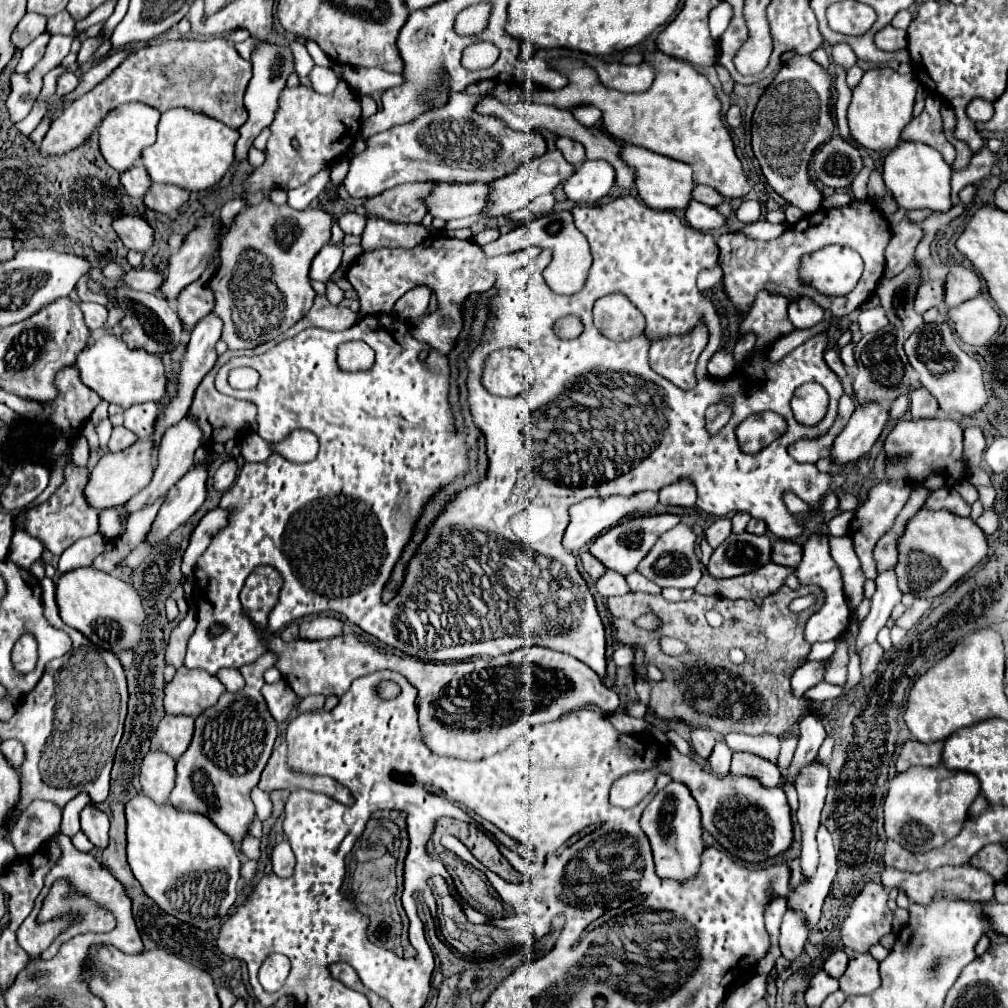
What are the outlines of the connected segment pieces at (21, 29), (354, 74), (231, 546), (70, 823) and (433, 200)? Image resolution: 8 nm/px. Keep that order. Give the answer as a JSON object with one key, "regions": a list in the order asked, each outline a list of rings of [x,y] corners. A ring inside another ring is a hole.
{"regions":[[[[27,13],[19,21],[19,25],[15,27],[15,31],[11,35],[11,43],[17,49],[25,49],[35,37],[39,37],[45,31],[45,25],[47,25],[47,17],[39,17],[35,13]]],[[[339,65],[345,73],[345,81],[351,81],[351,87],[357,95],[369,95],[375,91],[383,91],[395,85],[401,85],[401,75],[387,73],[383,69],[367,69],[367,67],[351,67],[351,65]]],[[[367,315],[351,329],[335,333],[315,327],[305,329],[263,355],[231,359],[219,369],[215,385],[225,395],[247,399],[257,405],[257,433],[267,443],[279,443],[293,429],[309,429],[319,437],[321,449],[315,461],[301,465],[283,459],[279,453],[273,453],[261,463],[245,463],[235,483],[221,497],[219,507],[229,511],[229,521],[213,537],[195,567],[194,592],[205,599],[195,599],[197,629],[189,639],[185,657],[189,669],[203,669],[211,675],[217,675],[223,667],[239,669],[253,663],[267,653],[265,637],[279,633],[295,619],[321,611],[341,611],[347,615],[351,595],[371,593],[371,583],[381,583],[383,593],[391,567],[397,563],[395,555],[401,553],[411,539],[411,523],[417,523],[419,513],[423,513],[423,507],[435,493],[467,471],[463,433],[455,429],[449,407],[449,361],[431,345],[417,341],[411,335],[409,323],[395,315]],[[377,321],[393,321],[393,331],[387,331]],[[353,339],[365,341],[375,351],[375,365],[367,373],[343,373],[337,367],[338,346]],[[421,351],[429,351],[427,363],[417,359]],[[243,365],[259,371],[259,383],[247,391],[231,389],[227,375],[231,369]],[[257,565],[271,565],[285,579],[279,603],[269,615],[267,629],[255,627],[253,621],[243,615],[239,601],[241,587]],[[213,623],[225,625],[225,631],[217,637],[209,637],[209,627]]],[[[81,793],[79,797],[71,799],[65,809],[63,809],[63,821],[61,821],[61,833],[65,833],[67,837],[73,837],[81,827],[79,827],[79,811],[83,807],[91,805],[91,797],[87,793]]],[[[487,183],[437,185],[425,199],[429,213],[445,221],[479,215],[489,205],[491,187]]]]}

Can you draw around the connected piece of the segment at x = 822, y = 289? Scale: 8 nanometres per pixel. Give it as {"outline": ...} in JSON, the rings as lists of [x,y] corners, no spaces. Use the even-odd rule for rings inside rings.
{"outline":[[[829,245],[811,257],[803,257],[803,279],[811,281],[819,293],[849,293],[863,273],[863,259],[847,247]]]}

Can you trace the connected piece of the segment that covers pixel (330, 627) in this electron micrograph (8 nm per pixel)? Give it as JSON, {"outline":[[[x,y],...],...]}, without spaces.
{"outline":[[[313,615],[301,621],[299,635],[303,639],[329,639],[343,633],[343,621],[327,615]]]}

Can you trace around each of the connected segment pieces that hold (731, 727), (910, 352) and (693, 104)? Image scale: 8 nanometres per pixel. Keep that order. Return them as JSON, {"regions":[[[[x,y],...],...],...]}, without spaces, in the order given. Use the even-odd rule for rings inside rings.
{"regions":[[[[783,585],[779,593],[773,593],[757,607],[753,601],[731,601],[719,595],[699,595],[695,593],[689,601],[671,603],[661,595],[649,593],[627,593],[623,597],[609,597],[607,607],[613,615],[613,625],[617,629],[617,639],[627,645],[641,645],[649,655],[649,663],[657,665],[663,671],[663,681],[651,681],[651,701],[649,707],[661,719],[685,721],[691,727],[713,729],[721,735],[725,733],[747,733],[761,735],[769,733],[781,737],[793,729],[805,715],[813,713],[823,719],[821,709],[813,709],[813,701],[807,697],[795,697],[791,693],[791,673],[801,667],[811,651],[811,645],[803,637],[805,621],[815,613],[815,607],[801,613],[791,613],[789,603],[805,593],[817,595],[817,605],[825,601],[825,593],[819,587],[803,587],[799,591]],[[719,609],[723,615],[721,627],[709,627],[705,621],[705,611]],[[653,611],[663,619],[663,627],[655,633],[643,631],[633,625],[633,621]],[[689,617],[695,617],[695,623],[689,623]],[[737,621],[737,623],[733,623]],[[661,637],[677,637],[693,649],[681,657],[669,657],[661,651]],[[727,649],[745,649],[747,659],[743,665],[733,665],[727,657]]],[[[927,323],[925,327],[915,329],[905,341],[905,353],[911,367],[919,373],[921,385],[939,401],[943,413],[959,411],[963,415],[973,415],[987,403],[983,369],[957,345],[949,323]]],[[[665,53],[645,55],[645,61],[651,61],[651,65],[659,69],[651,89],[645,93],[619,93],[607,89],[587,65],[579,65],[579,61],[563,61],[563,69],[571,73],[571,83],[561,91],[537,91],[533,93],[533,99],[559,109],[591,103],[603,111],[605,129],[615,139],[659,151],[677,161],[687,161],[693,167],[695,183],[709,185],[727,199],[745,197],[751,187],[741,161],[735,155],[733,139],[723,123],[721,101],[717,99],[713,85],[689,63],[667,57]]]]}

